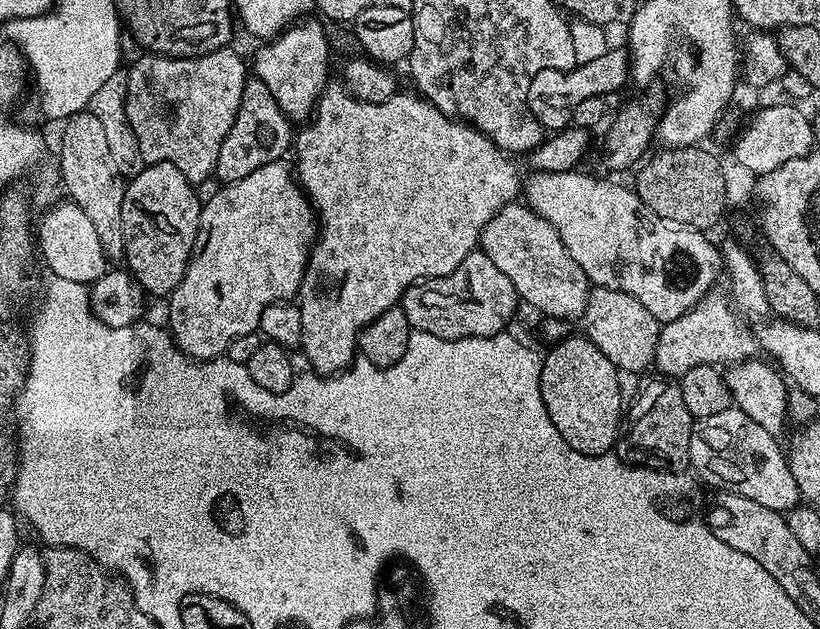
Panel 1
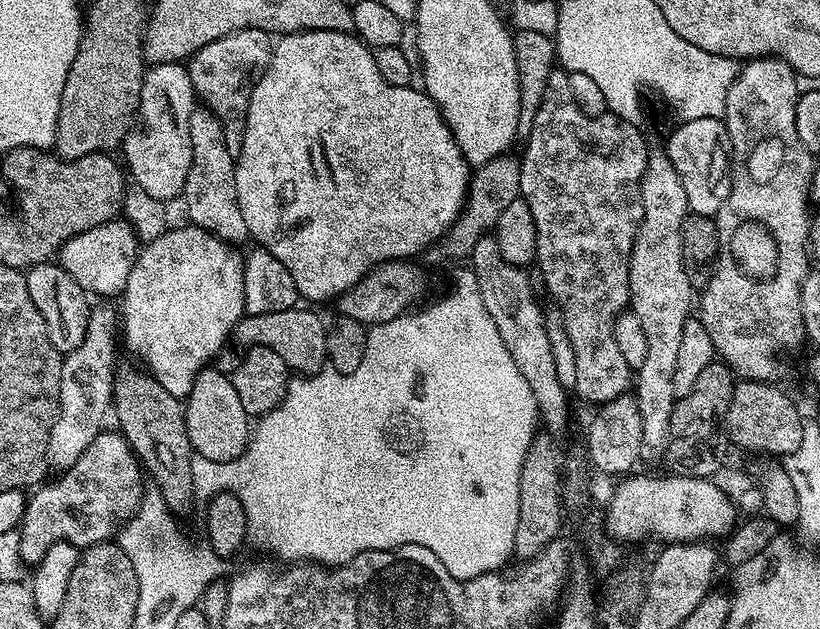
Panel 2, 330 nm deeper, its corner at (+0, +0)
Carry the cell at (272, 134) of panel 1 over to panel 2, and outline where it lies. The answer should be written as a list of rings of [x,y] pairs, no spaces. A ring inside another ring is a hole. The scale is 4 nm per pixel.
[[[247,28],[226,34],[198,50],[187,61],[192,89],[216,121],[222,126],[226,138],[226,150],[235,158],[242,150],[242,138],[246,134],[246,114],[252,97],[252,87],[268,69],[274,40],[262,30]]]

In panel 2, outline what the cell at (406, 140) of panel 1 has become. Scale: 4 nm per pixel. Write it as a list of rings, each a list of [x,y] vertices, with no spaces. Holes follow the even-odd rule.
[[[295,32],[293,36],[282,36],[275,41],[272,57],[268,63],[268,69],[263,72],[260,79],[252,87],[252,97],[250,98],[250,106],[246,114],[246,134],[242,138],[242,150],[240,155],[235,157],[236,161],[236,189],[238,190],[238,210],[242,210],[242,219],[248,227],[248,234],[261,248],[265,248],[270,254],[274,254],[274,258],[278,258],[278,262],[282,262],[282,266],[286,266],[286,270],[290,270],[290,278],[294,278],[297,293],[301,297],[304,296],[308,300],[329,300],[335,301],[346,290],[350,290],[350,286],[354,286],[361,280],[367,272],[377,268],[380,264],[386,264],[390,260],[405,260],[415,257],[415,252],[423,253],[425,250],[433,247],[437,242],[443,240],[448,229],[452,227],[452,223],[460,217],[460,211],[464,209],[464,202],[468,199],[468,182],[470,179],[470,167],[463,157],[462,150],[459,149],[458,142],[455,141],[454,134],[444,121],[439,107],[435,101],[427,95],[427,93],[419,88],[411,86],[390,86],[386,82],[386,78],[382,78],[382,74],[378,74],[378,66],[373,49],[369,48],[359,36],[349,34],[347,32]]]

